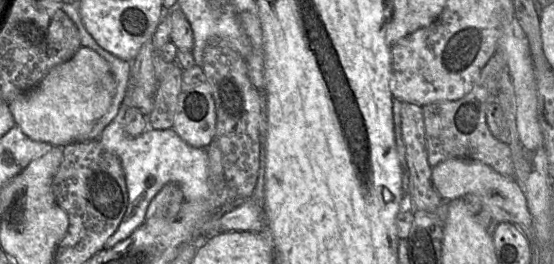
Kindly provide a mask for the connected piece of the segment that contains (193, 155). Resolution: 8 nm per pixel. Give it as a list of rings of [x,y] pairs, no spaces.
[[[130,87],[130,89],[126,92],[126,96],[124,97],[124,101],[122,101],[121,105],[119,107],[119,111],[118,111],[116,117],[104,128],[104,130],[102,131],[102,133],[100,134],[98,139],[93,139],[93,140],[99,140],[106,149],[108,149],[109,151],[116,154],[117,157],[119,158],[121,165],[122,165],[122,168],[123,168],[123,171],[124,171],[126,188],[127,188],[127,195],[128,195],[128,203],[127,203],[127,208],[126,208],[126,211],[125,211],[125,214],[124,214],[121,222],[120,222],[118,228],[116,229],[116,231],[107,239],[107,241],[105,243],[105,248],[111,248],[114,245],[116,245],[117,243],[119,243],[120,241],[126,239],[139,226],[141,226],[145,222],[147,209],[148,209],[150,202],[155,197],[155,195],[160,191],[160,189],[167,183],[177,183],[180,186],[184,200],[186,200],[186,201],[195,202],[195,203],[202,203],[202,204],[204,204],[208,207],[213,207],[213,208],[219,208],[222,204],[224,204],[223,200],[222,200],[222,194],[217,194],[216,192],[211,190],[211,178],[210,178],[210,174],[209,174],[209,158],[208,158],[208,154],[207,154],[206,149],[195,148],[195,147],[188,145],[186,142],[184,142],[178,136],[178,134],[172,128],[161,129],[161,130],[155,130],[155,129],[152,129],[152,128],[147,128],[142,134],[140,134],[137,137],[129,137],[125,134],[121,123],[122,123],[122,119],[124,117],[124,113],[125,113],[127,106],[129,104],[129,100],[131,99],[131,88],[132,87]]]

